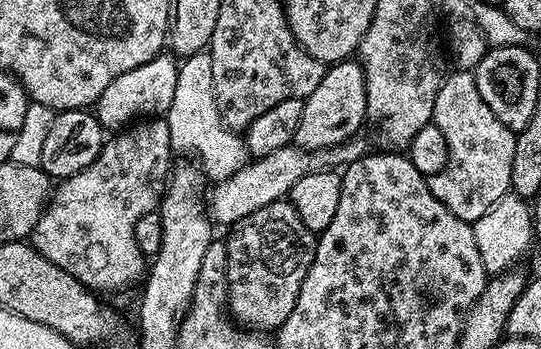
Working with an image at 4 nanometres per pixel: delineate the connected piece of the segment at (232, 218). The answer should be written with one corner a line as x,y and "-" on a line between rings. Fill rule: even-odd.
361,137
348,139
338,147
315,149
314,151
305,151
296,145
275,149
275,153
267,153
267,157
262,159
254,158
246,162
245,166
240,167
231,177
212,184
207,195
209,217
217,225
235,224
243,217
255,213
255,209
263,209
263,205
271,205
284,200
289,190
295,185
295,181
307,177
307,173
341,169
355,162
356,159
362,159
365,154
367,154
367,147

